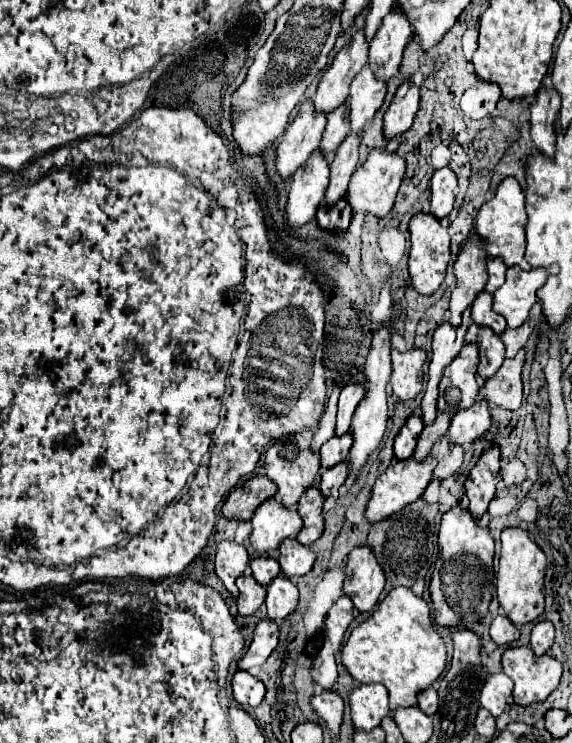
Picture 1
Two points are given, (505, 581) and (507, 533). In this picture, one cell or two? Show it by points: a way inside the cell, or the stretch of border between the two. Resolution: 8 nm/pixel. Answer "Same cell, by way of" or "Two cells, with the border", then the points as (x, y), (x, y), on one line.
Same cell, by way of (509, 557)

